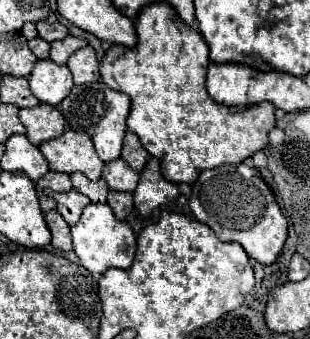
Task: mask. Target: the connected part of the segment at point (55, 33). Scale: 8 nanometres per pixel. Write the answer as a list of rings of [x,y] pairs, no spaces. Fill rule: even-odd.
[[[37,22],[37,32],[39,32],[39,36],[43,38],[43,40],[47,40],[47,42],[55,42],[55,40],[61,40],[61,38],[65,38],[67,34],[69,34],[69,30],[63,26],[63,24],[59,24],[59,22],[53,22],[53,24],[49,24],[49,22]]]

